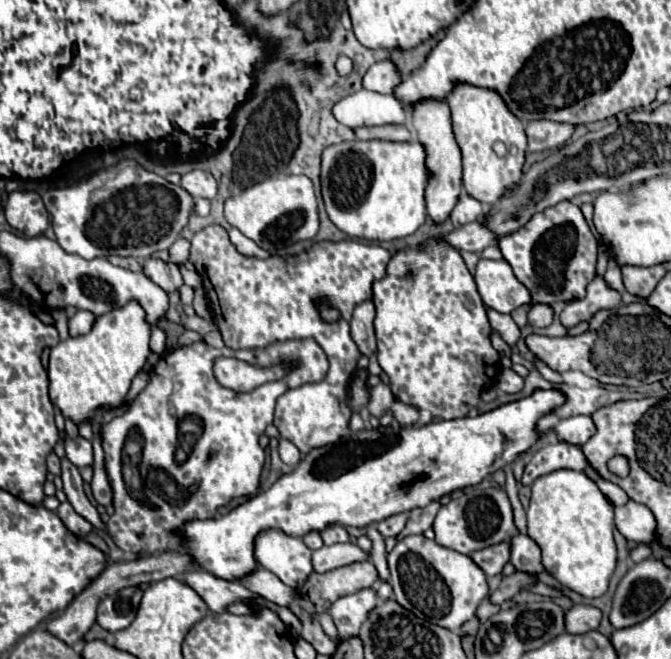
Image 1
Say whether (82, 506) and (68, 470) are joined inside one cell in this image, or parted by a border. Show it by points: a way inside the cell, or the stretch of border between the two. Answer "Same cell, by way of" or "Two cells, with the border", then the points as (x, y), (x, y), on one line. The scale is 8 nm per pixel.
Same cell, by way of (69, 490)

